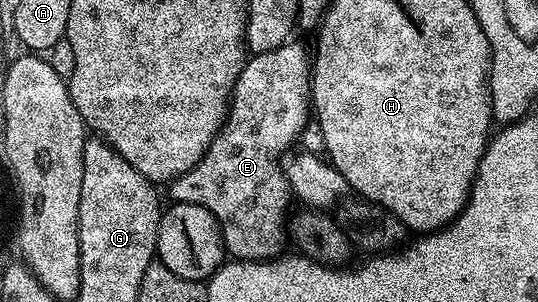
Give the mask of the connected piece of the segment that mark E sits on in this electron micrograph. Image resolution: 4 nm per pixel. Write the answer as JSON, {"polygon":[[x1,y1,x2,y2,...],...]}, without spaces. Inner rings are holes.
{"polygon":[[289,40,270,52,252,54,247,59,232,89,232,100,224,128,216,133,210,148,180,178,167,187,172,202,193,202,206,208,220,225,224,237,224,249,233,259,241,262,267,262,278,259,285,253,284,241,290,238,290,211,288,205,294,202,285,167,279,158,298,139,310,121,310,99,312,96,312,58,310,50,297,40]]}

